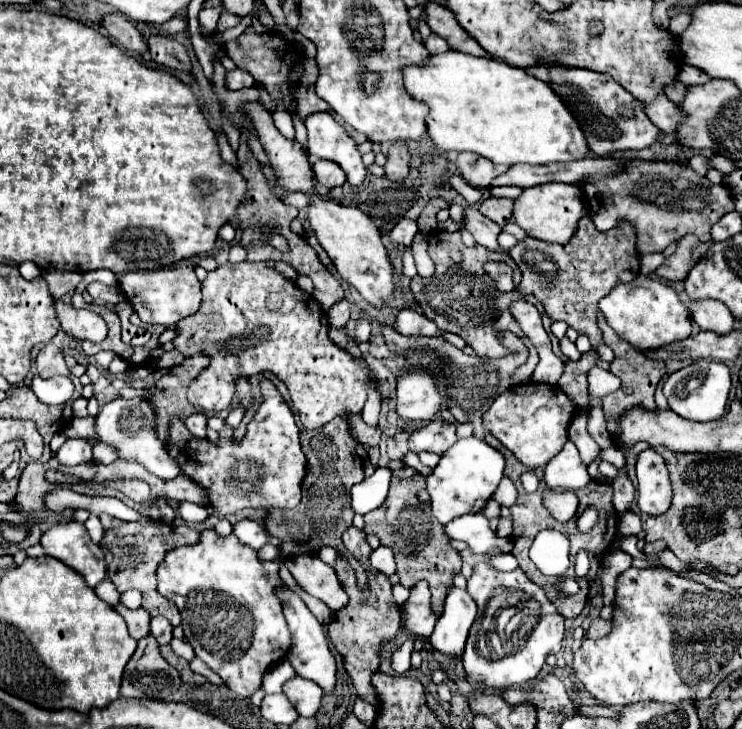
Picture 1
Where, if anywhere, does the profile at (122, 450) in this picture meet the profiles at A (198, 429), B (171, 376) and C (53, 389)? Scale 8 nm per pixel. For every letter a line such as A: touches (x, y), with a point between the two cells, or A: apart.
A: apart
B: touches (154, 424)
C: apart

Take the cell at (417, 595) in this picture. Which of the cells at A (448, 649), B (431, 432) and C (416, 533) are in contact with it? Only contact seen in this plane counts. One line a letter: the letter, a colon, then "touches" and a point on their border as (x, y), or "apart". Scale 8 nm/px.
A: touches (433, 628)
B: apart
C: touches (430, 594)

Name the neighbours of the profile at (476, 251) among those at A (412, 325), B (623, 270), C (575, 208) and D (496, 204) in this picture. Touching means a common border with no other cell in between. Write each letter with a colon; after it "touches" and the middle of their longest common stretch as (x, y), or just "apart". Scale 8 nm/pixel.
A: touches (431, 320)
B: touches (516, 264)
C: apart
D: apart

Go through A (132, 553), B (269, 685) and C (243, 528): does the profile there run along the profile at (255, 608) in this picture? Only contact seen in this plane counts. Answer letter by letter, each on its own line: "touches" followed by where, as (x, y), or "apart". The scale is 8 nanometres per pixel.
A: touches (156, 577)
B: touches (269, 668)
C: touches (245, 543)

